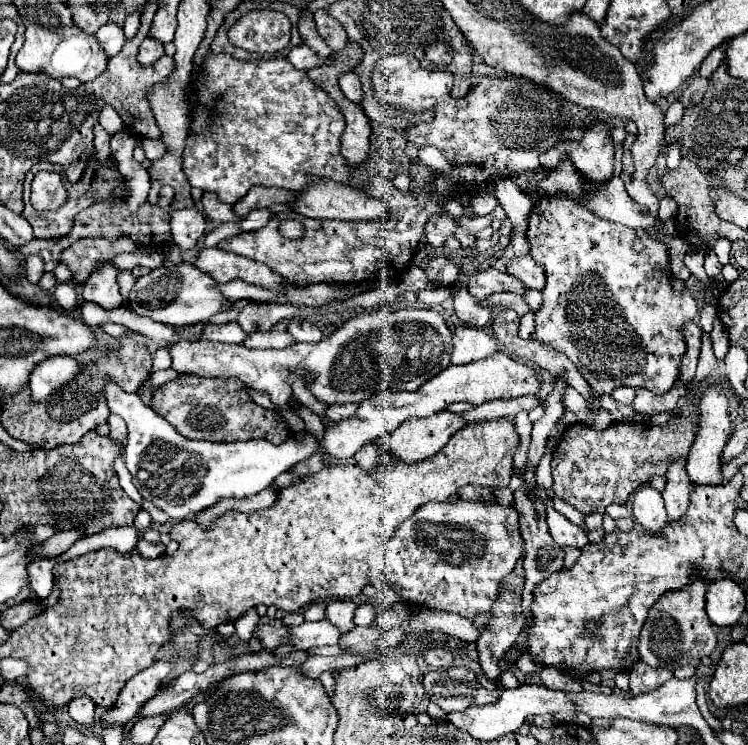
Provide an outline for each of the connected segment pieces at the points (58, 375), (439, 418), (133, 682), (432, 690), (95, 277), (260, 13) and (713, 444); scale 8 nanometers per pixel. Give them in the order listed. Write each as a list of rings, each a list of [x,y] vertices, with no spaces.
[[[50,357],[42,361],[42,365],[38,365],[34,373],[30,373],[28,385],[32,391],[32,401],[46,401],[46,397],[50,397],[54,389],[76,381],[82,369],[84,365],[72,357]]]
[[[444,409],[442,413],[434,413],[432,417],[424,417],[424,419],[406,419],[392,435],[388,435],[386,439],[380,439],[380,445],[384,445],[386,453],[384,455],[390,455],[390,457],[396,457],[396,459],[402,459],[406,463],[416,463],[416,461],[422,461],[422,459],[428,459],[432,455],[436,455],[446,443],[448,439],[458,431],[462,429],[466,423],[462,419],[460,413],[452,413],[448,409]]]
[[[158,659],[154,665],[144,669],[142,673],[134,675],[122,689],[118,697],[118,705],[114,709],[106,709],[102,715],[102,725],[128,725],[130,719],[140,711],[140,707],[158,691],[162,685],[162,679],[170,675],[174,669],[174,663],[170,659]]]
[[[450,667],[440,671],[430,671],[424,675],[424,687],[434,703],[442,707],[444,713],[466,709],[470,705],[494,703],[498,691],[492,693],[478,683],[478,677],[468,667]]]
[[[112,261],[98,263],[82,289],[82,297],[86,301],[94,301],[94,303],[102,305],[104,309],[120,307],[124,299],[120,295],[120,285],[116,281],[118,273],[120,273],[120,269]]]
[[[270,9],[248,11],[230,25],[228,39],[248,53],[278,53],[290,41],[290,21],[284,13]]]
[[[708,385],[704,387],[704,393],[698,403],[698,435],[690,449],[690,455],[686,459],[686,471],[694,485],[720,485],[722,483],[722,449],[726,447],[726,441],[730,439],[732,425],[728,417],[728,397],[722,393],[720,385]]]

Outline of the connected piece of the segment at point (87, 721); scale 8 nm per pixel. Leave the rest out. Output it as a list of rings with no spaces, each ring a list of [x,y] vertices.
[[[86,695],[76,697],[68,705],[68,715],[82,727],[90,727],[94,723],[94,701]]]

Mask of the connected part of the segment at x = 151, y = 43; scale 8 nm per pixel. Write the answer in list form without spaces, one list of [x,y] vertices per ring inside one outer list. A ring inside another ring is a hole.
[[[146,37],[140,45],[140,53],[138,53],[138,63],[140,65],[154,65],[154,61],[158,61],[164,55],[162,43]]]

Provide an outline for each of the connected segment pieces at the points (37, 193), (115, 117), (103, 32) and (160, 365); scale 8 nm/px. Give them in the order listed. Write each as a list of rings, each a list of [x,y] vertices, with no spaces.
[[[38,171],[31,183],[31,191],[31,203],[38,213],[56,211],[68,201],[68,191],[62,185],[60,173]]]
[[[104,105],[104,107],[102,107],[98,121],[100,121],[100,125],[102,125],[108,133],[118,133],[118,131],[124,129],[118,111],[116,111],[114,107],[110,107],[110,105]]]
[[[114,23],[102,25],[98,29],[98,33],[96,33],[96,39],[98,39],[98,43],[104,49],[104,53],[106,53],[108,59],[114,57],[114,55],[118,55],[120,49],[122,49],[122,45],[124,45],[124,41],[126,41],[124,31],[118,25],[114,25]]]
[[[162,347],[152,357],[152,373],[160,371],[160,369],[168,369],[168,367],[170,367],[170,357],[166,355],[166,347]]]

